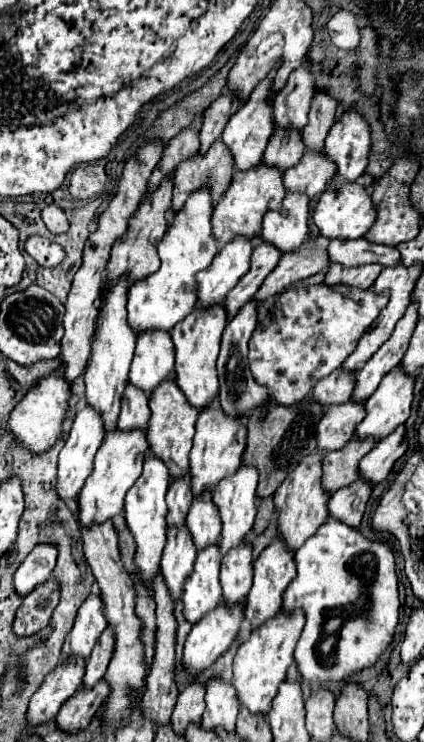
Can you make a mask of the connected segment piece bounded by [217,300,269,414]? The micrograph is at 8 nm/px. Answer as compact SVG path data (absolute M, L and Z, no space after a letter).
M251 300L235 318L231 318L223 330L221 338L221 352L217 360L217 370L219 370L219 402L227 414L237 414L237 412L253 412L255 408L265 408L269 394L265 386L259 386L249 370L247 362L247 342L257 326L257 302Z

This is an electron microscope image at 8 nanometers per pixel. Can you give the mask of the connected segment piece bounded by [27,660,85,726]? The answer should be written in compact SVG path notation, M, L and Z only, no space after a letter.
M85 660L69 662L67 666L59 662L55 670L47 674L47 678L39 686L39 690L33 694L31 704L29 704L27 716L33 726L55 718L63 702L83 684L83 670L85 670Z

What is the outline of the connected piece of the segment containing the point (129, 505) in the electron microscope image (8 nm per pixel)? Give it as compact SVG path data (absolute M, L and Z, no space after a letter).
M149 454L145 458L143 474L129 488L129 492L125 496L125 520L127 520L127 526L131 528L135 542L137 542L135 566L139 570L139 576L147 584L151 584L151 580L159 572L161 554L163 554L163 546L165 546L165 528L167 528L165 494L167 494L167 488L169 488L169 480L171 480L171 476L167 474L167 466L163 466L163 462L159 462L159 458L155 458L155 454Z

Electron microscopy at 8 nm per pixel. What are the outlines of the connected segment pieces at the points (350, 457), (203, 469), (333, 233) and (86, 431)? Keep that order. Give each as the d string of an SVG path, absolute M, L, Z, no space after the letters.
M351 438L339 452L325 454L323 458L323 488L333 494L359 478L359 460L375 446L375 438Z
M209 402L197 418L197 432L193 438L193 448L189 454L191 460L191 476L193 476L193 494L199 494L207 488L215 488L215 484L233 474L239 464L247 444L247 424L245 418L227 418L223 410L219 410L219 402Z
M337 174L333 176L333 182L327 186L327 190L321 192L315 208L313 208L313 220L319 228L319 232L325 238L343 238L343 240L355 240L367 234L367 230L375 222L375 206L371 202L371 194L367 188L359 186L357 182L343 182Z
M85 406L83 410L77 412L73 426L67 434L67 442L63 446L63 450L59 452L59 478L57 478L57 492L59 496L67 502L73 504L75 498L79 496L87 476L93 470L93 458L95 452L99 450L101 442L103 442L103 422L99 422L99 414L95 414L95 410L91 410L91 406Z

